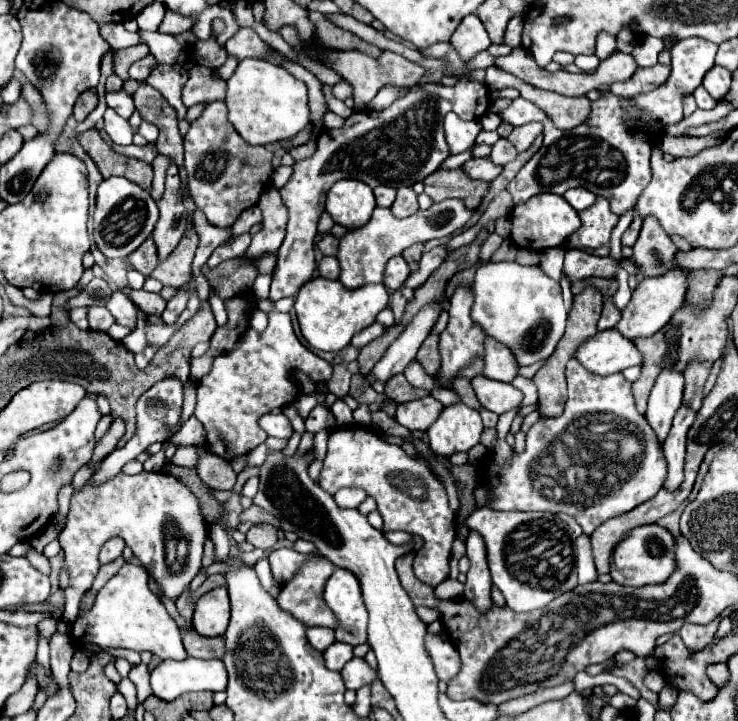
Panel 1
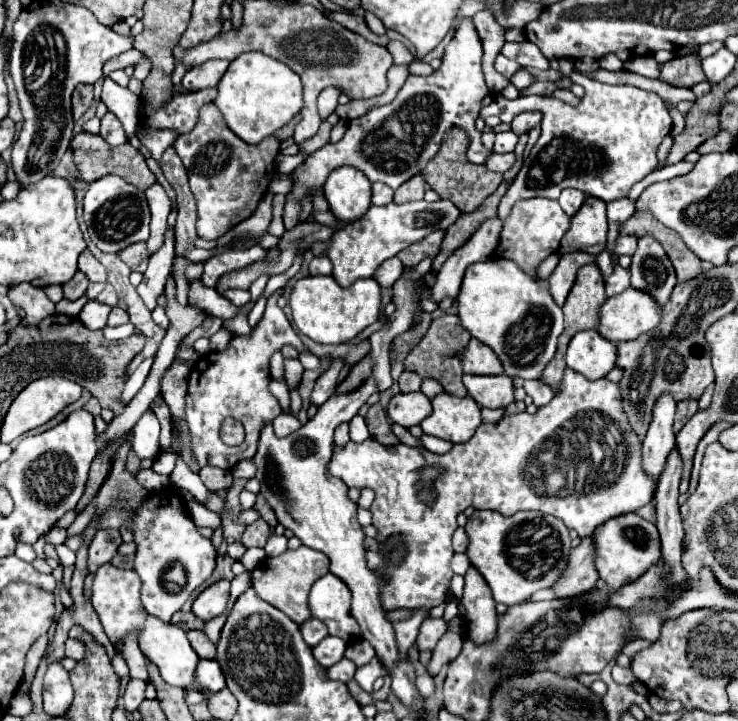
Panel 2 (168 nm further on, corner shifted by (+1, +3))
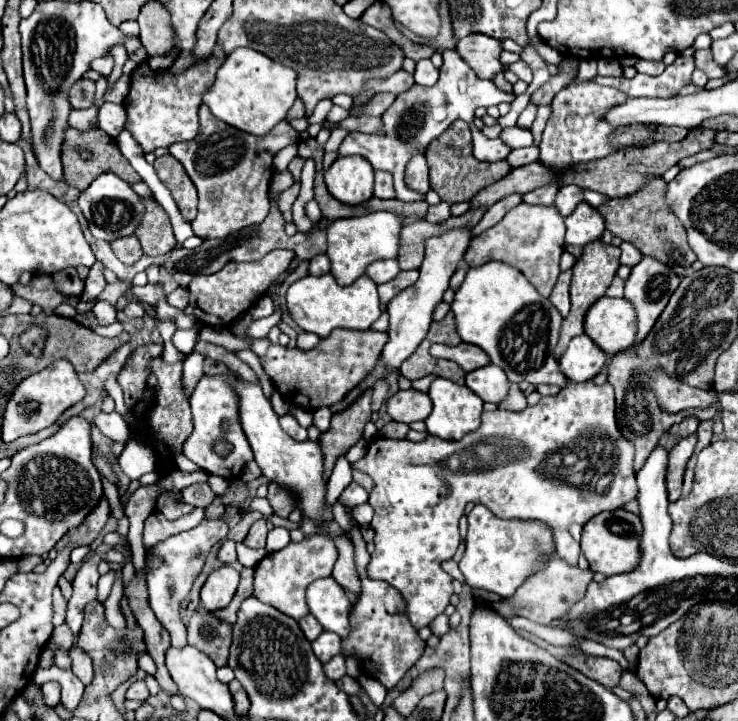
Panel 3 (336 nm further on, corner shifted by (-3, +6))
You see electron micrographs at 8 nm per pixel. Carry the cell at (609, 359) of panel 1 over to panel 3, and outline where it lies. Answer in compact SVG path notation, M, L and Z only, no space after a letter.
M580 334L570 340L570 346L562 354L558 364L564 376L576 382L586 382L586 380L592 380L598 372L602 372L602 368L606 366L606 360L608 356L604 354L604 350L600 352L596 342L592 342L588 334Z

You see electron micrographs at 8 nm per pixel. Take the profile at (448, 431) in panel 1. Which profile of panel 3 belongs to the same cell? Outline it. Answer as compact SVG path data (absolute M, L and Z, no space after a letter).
M436 378L436 382L432 382L428 396L432 398L432 414L426 418L426 428L428 434L432 436L440 436L446 440L460 440L466 434L474 432L480 428L480 416L482 416L482 398L476 396L472 390L468 390L466 386L458 386L452 380L446 378Z

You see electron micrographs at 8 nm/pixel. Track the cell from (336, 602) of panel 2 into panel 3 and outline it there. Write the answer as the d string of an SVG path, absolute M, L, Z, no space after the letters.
M332 576L312 582L308 586L306 598L312 616L322 624L324 630L336 632L340 638L346 638L350 634L348 618L352 602L348 600L344 588Z

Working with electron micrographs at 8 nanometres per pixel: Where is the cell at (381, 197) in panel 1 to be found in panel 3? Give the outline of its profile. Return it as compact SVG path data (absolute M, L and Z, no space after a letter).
M376 172L374 182L374 196L376 198L394 198L394 186L392 186L392 174L390 172Z

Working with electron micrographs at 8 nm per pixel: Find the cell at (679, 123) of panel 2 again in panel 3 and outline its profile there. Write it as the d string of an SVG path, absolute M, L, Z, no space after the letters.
M688 48L680 52L674 60L674 64L666 66L666 70L660 76L646 76L646 74L636 74L634 78L604 78L596 76L596 84L608 84L624 90L630 98L636 96L652 96L652 98L674 98L680 94L684 86L690 84L692 72L694 72L694 50Z

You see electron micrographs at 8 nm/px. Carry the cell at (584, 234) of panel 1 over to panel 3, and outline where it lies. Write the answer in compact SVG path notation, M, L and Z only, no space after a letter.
M580 202L578 208L566 218L566 250L580 258L584 246L602 238L604 218L588 202Z

